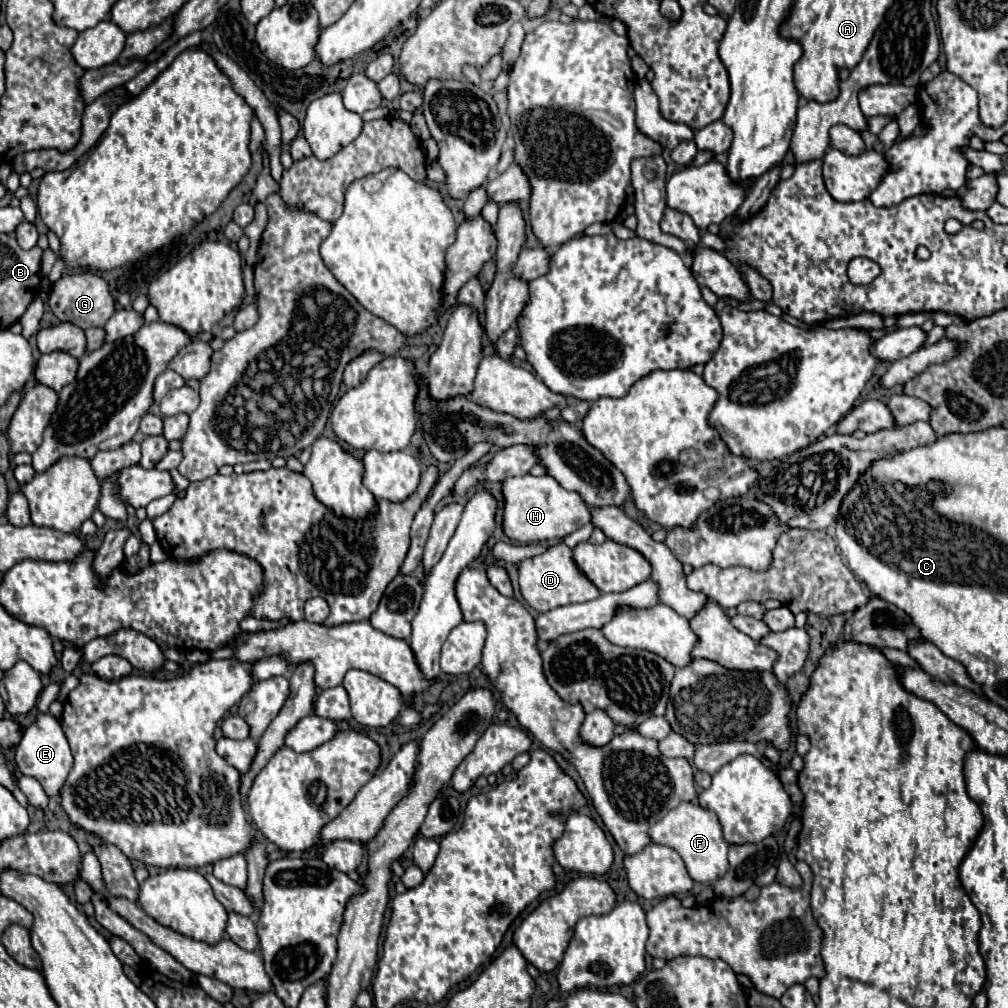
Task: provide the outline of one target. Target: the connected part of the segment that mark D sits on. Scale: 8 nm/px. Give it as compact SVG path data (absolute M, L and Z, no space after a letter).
M565 543L553 545L543 555L537 555L533 559L525 559L519 563L519 585L525 601L539 613L551 611L561 605L569 603L583 603L589 599L599 597L599 589L581 573L573 559L573 549Z

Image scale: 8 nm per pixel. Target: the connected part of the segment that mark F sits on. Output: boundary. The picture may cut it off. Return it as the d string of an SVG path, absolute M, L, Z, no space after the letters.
M679 803L677 809L669 811L661 821L657 821L649 829L649 835L651 835L651 839L655 843L675 849L683 857L691 879L697 881L697 883L703 883L703 885L715 883L729 869L729 861L727 861L729 843L723 839L719 819L717 819L717 815L713 811L707 811L701 805Z

